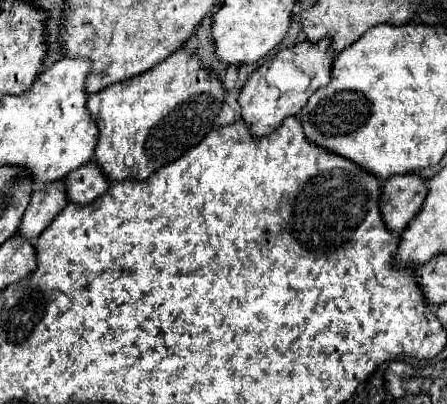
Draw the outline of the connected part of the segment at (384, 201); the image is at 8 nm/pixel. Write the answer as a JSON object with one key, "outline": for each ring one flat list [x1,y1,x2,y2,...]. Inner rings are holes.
{"outline":[[418,174,392,176,384,182,378,208,386,228,392,234,398,236,418,214,426,192,426,182]]}

